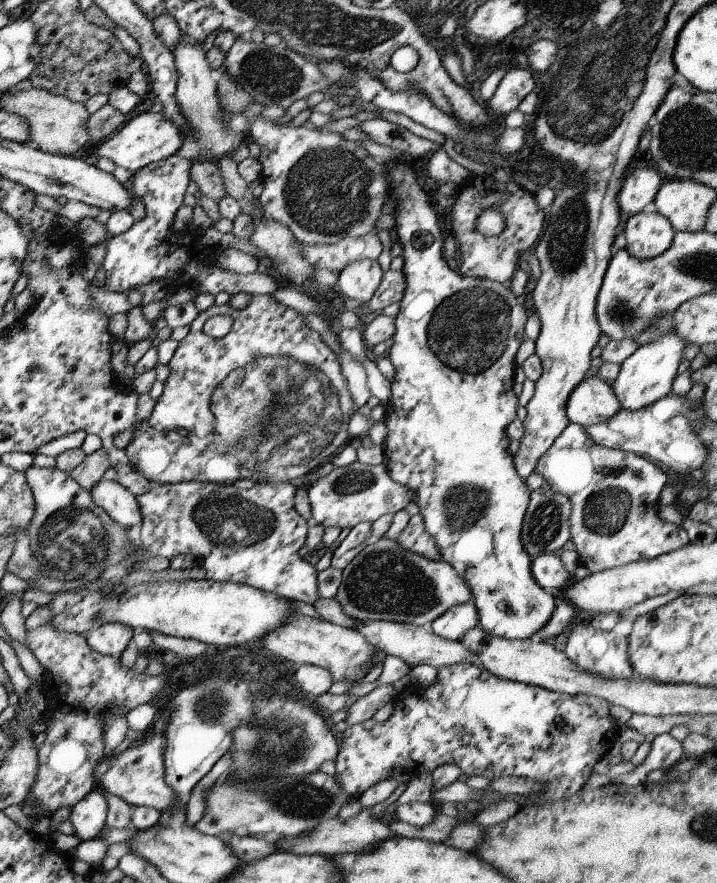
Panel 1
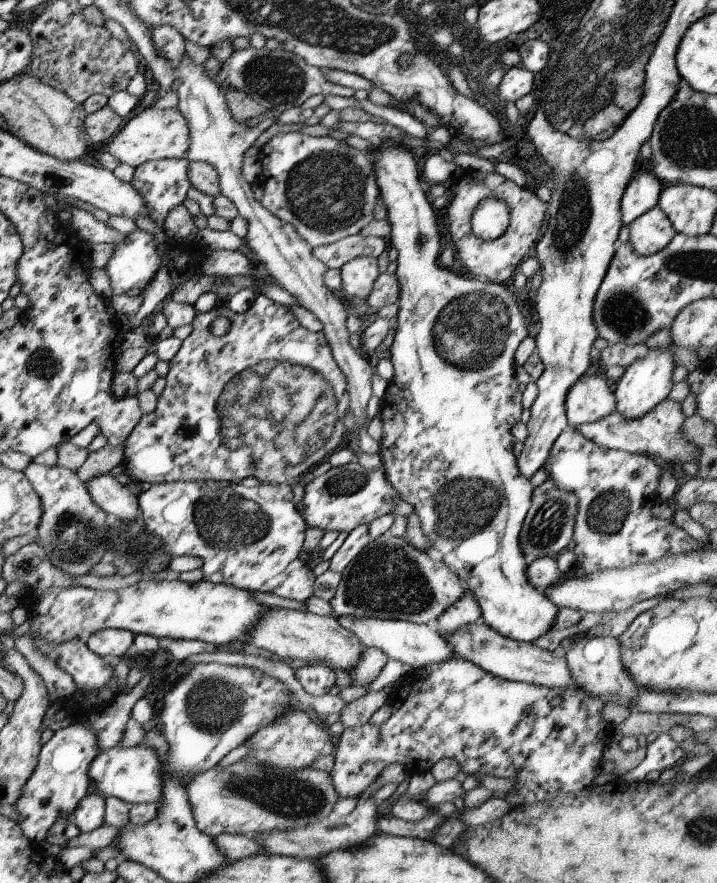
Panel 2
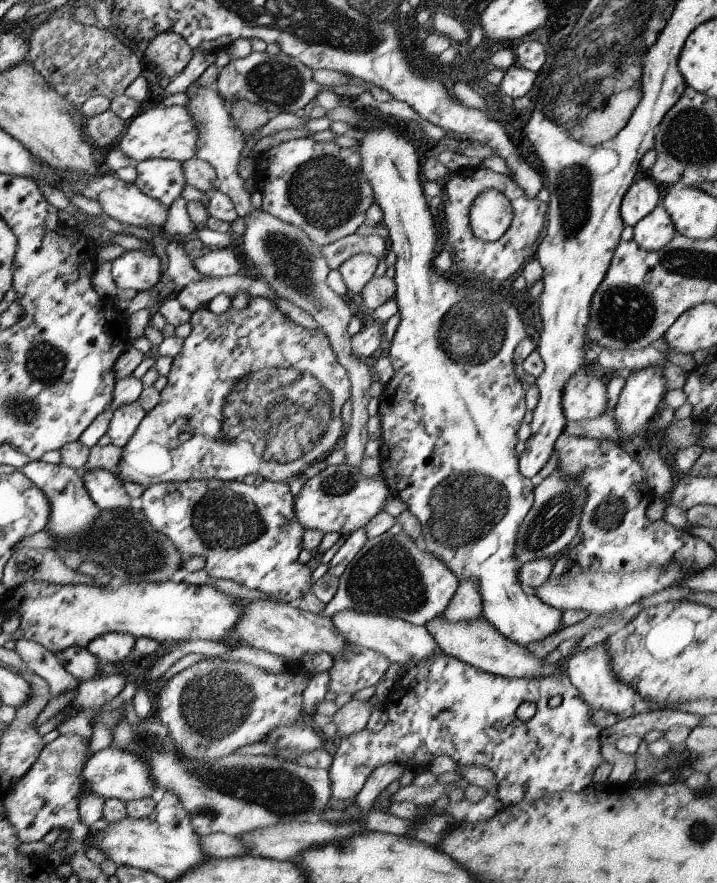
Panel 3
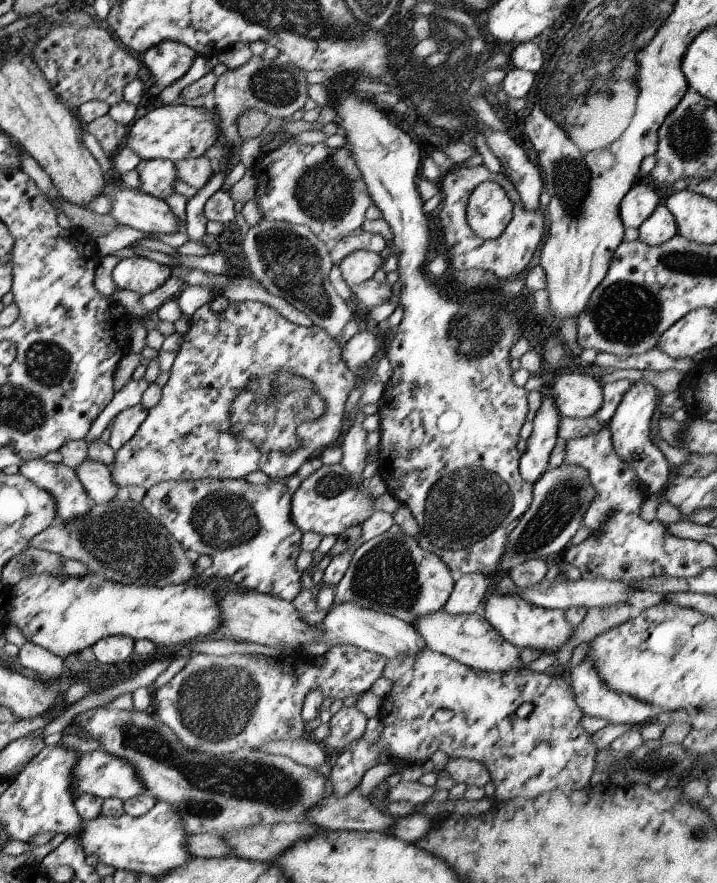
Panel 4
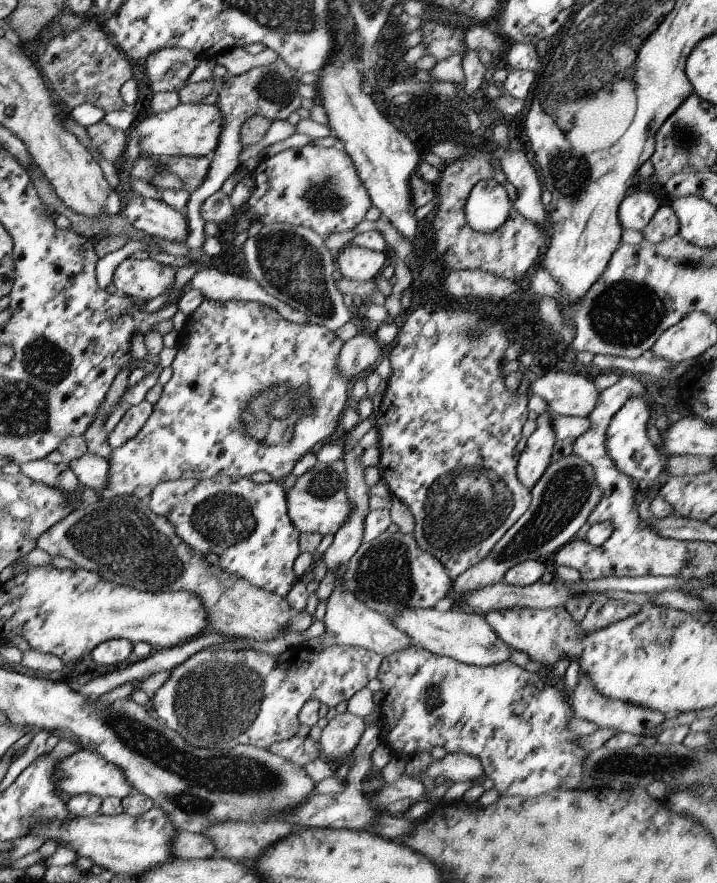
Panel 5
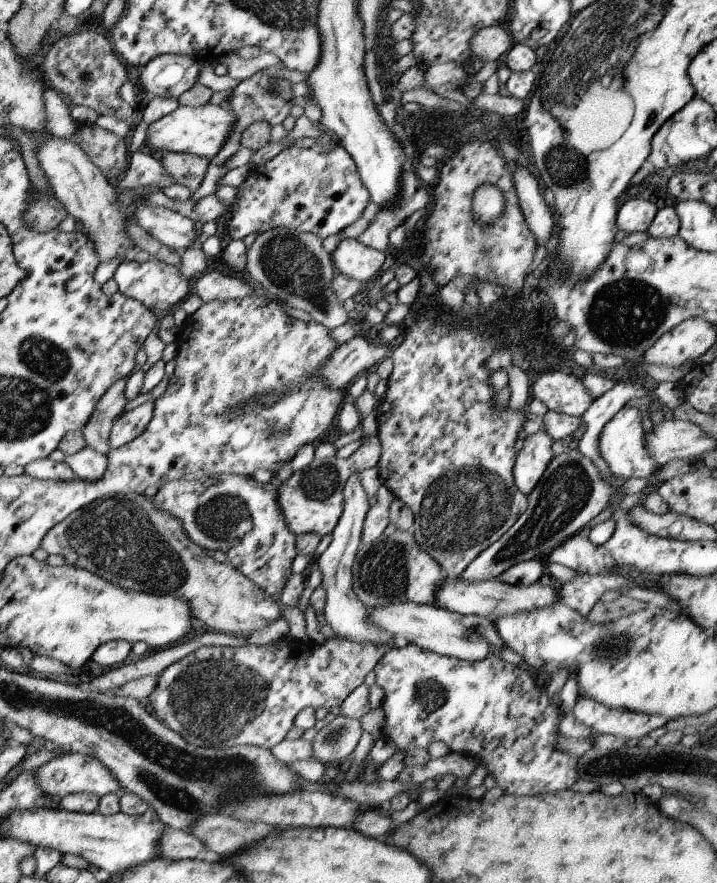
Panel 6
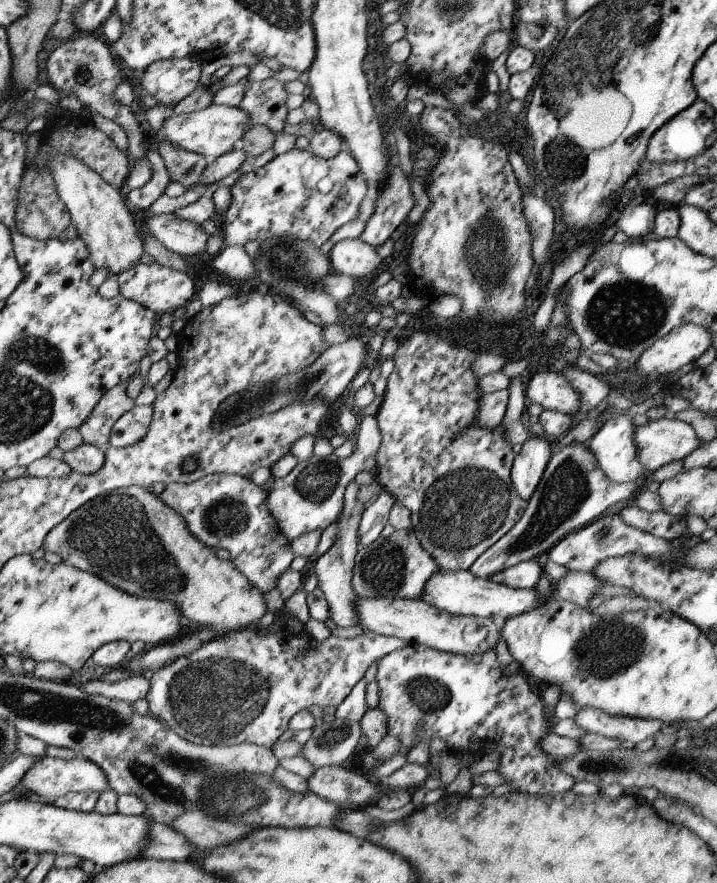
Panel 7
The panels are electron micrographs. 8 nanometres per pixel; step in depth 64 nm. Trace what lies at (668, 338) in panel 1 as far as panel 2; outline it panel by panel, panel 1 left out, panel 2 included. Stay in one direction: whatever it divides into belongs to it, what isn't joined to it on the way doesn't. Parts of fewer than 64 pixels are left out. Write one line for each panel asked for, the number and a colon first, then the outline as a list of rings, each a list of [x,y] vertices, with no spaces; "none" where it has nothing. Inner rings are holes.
2: [[[671,342],[667,348],[663,350],[649,350],[643,358],[633,360],[623,376],[617,380],[613,394],[615,394],[615,412],[619,412],[619,416],[625,416],[627,420],[637,420],[641,416],[645,416],[651,408],[655,408],[659,402],[663,402],[669,396],[669,390],[673,386],[671,376],[673,370],[677,368],[673,364],[673,354],[677,352],[677,346]]]

